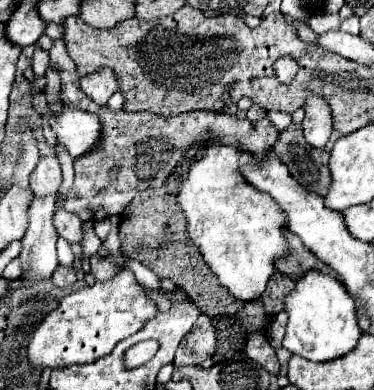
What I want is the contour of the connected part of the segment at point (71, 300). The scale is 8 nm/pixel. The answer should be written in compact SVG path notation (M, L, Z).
M122 269L112 281L98 281L92 287L84 287L80 291L74 291L66 295L60 305L44 317L44 321L36 327L32 341L28 345L28 361L36 367L68 367L72 363L94 363L94 359L102 359L104 355L110 355L112 349L126 337L134 335L144 327L144 323L152 317L156 317L158 307L148 297L146 289L134 279L134 273L128 269Z

